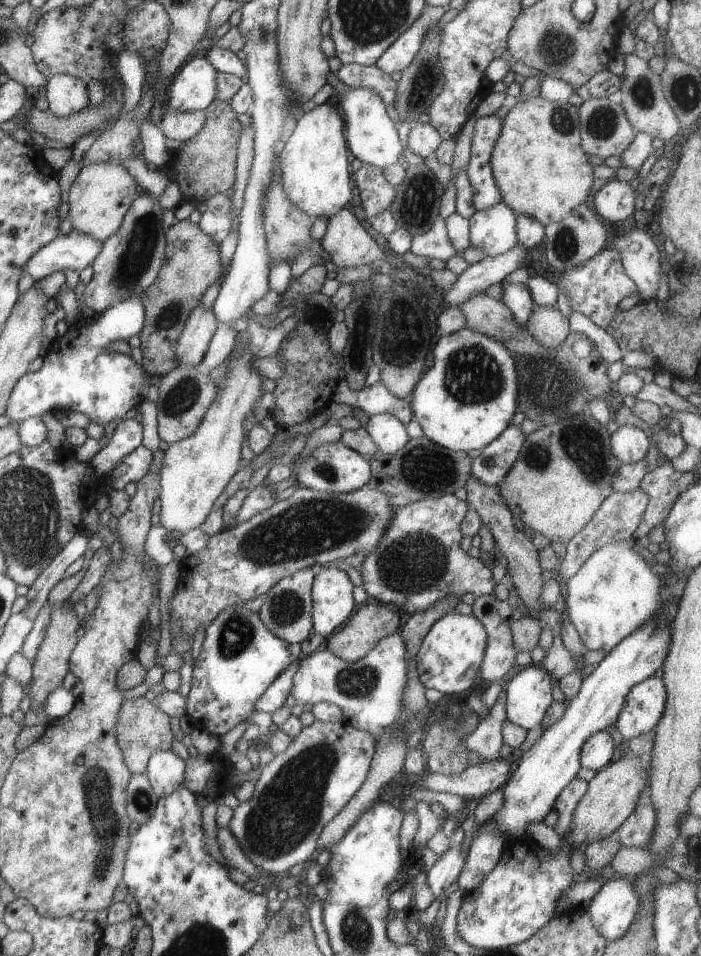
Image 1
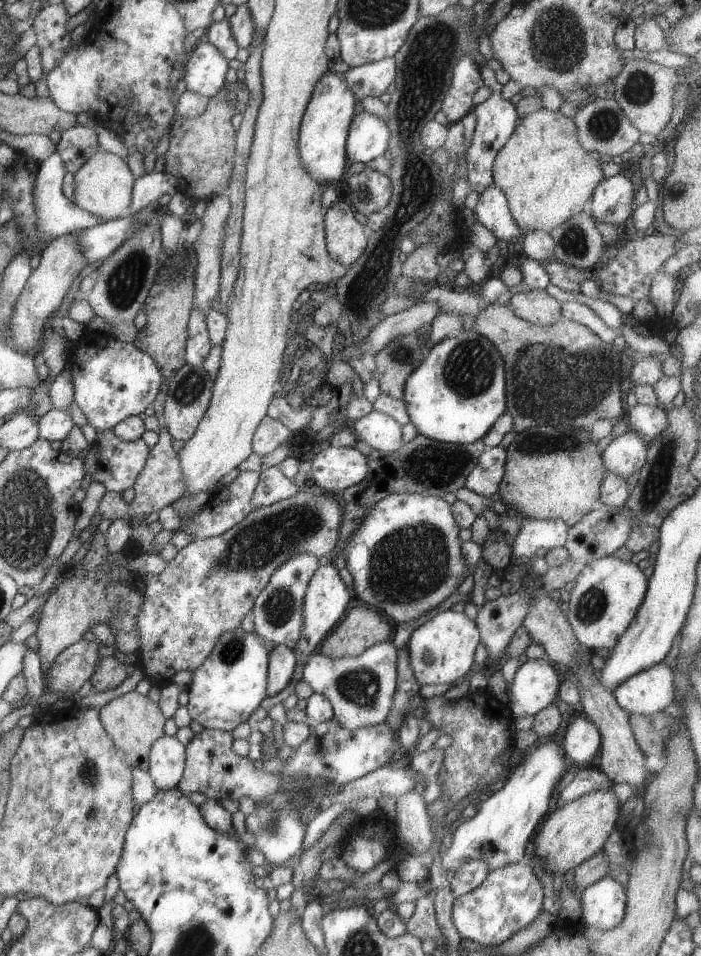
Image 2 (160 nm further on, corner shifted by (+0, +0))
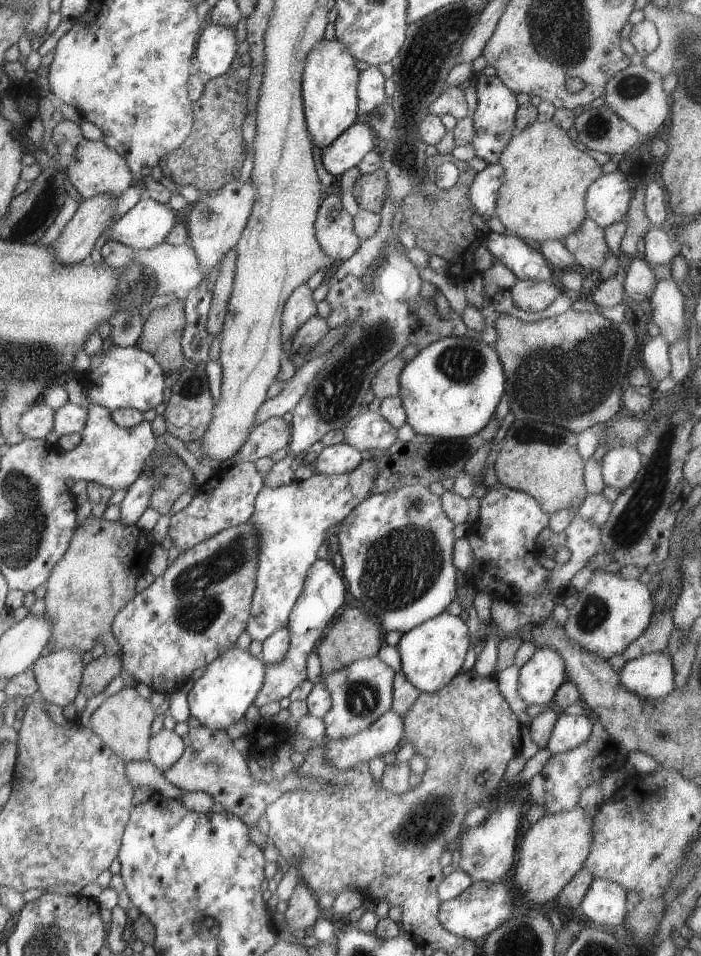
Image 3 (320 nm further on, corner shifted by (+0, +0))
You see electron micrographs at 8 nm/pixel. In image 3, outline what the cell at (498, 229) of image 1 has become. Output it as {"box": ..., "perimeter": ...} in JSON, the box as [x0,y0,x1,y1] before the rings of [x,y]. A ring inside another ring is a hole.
{"box":[468,163,503,220],"perimeter":[[[487,163],[485,168],[477,172],[468,188],[468,197],[475,214],[488,220],[495,216],[494,208],[498,188],[501,186],[503,167],[501,164]]]}

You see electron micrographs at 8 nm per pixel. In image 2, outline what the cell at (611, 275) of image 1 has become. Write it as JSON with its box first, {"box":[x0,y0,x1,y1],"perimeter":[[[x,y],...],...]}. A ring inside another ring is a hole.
{"box":[588,231,679,304],"perimeter":[[[648,231],[645,234],[638,234],[636,239],[627,241],[612,259],[596,272],[588,272],[588,277],[592,277],[601,291],[612,293],[613,295],[626,295],[632,301],[645,299],[651,304],[651,296],[649,296],[649,282],[653,278],[653,272],[663,265],[663,262],[669,256],[675,254],[678,250],[677,244],[679,239],[677,236],[660,235],[659,233]]]}

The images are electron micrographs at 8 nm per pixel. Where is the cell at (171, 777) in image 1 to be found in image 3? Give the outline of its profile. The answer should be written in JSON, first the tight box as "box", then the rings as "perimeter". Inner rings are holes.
{"box":[148,729,185,772],"perimeter":[[[159,729],[156,734],[150,736],[148,742],[148,759],[155,768],[161,772],[166,771],[181,756],[185,743],[173,729]]]}

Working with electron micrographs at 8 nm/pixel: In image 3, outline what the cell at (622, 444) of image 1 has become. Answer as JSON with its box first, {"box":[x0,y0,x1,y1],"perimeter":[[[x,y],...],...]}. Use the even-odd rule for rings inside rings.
{"box":[600,445,641,490],"perimeter":[[[623,445],[609,449],[600,463],[603,484],[615,490],[625,490],[635,480],[640,466],[641,457],[635,447]]]}

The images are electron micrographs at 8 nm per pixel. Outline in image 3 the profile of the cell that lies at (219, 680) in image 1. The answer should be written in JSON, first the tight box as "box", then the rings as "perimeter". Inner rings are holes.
{"box":[186,643,264,731],"perimeter":[[[237,643],[221,651],[217,658],[208,662],[203,674],[193,681],[192,688],[186,693],[190,716],[196,718],[209,730],[223,731],[243,718],[249,704],[260,691],[264,677],[264,662],[241,650]]]}

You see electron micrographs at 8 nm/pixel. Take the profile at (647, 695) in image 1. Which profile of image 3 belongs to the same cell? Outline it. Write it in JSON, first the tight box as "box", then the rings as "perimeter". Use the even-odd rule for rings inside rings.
{"box":[618,652,674,699],"perimeter":[[[654,652],[627,661],[618,673],[621,688],[638,697],[656,699],[674,689],[674,670],[667,652]]]}

